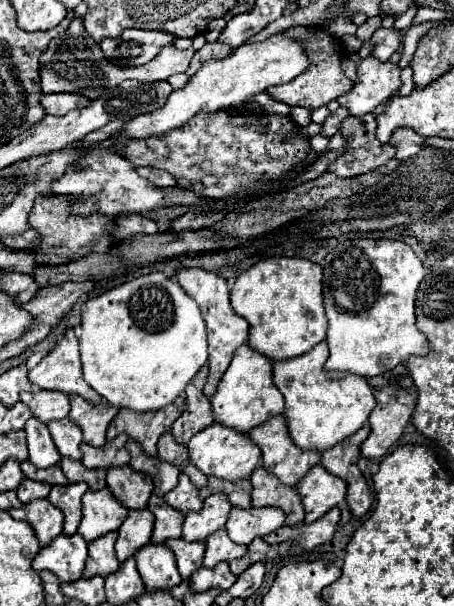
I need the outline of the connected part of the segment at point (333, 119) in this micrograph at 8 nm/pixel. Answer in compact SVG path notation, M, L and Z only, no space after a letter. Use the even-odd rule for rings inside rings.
M339 107L335 113L331 113L331 115L323 121L323 125L321 125L321 135L325 135L325 137L335 135L335 133L339 131L341 121L343 121L347 115L349 115L349 111L347 111L347 109L341 109L341 107Z

